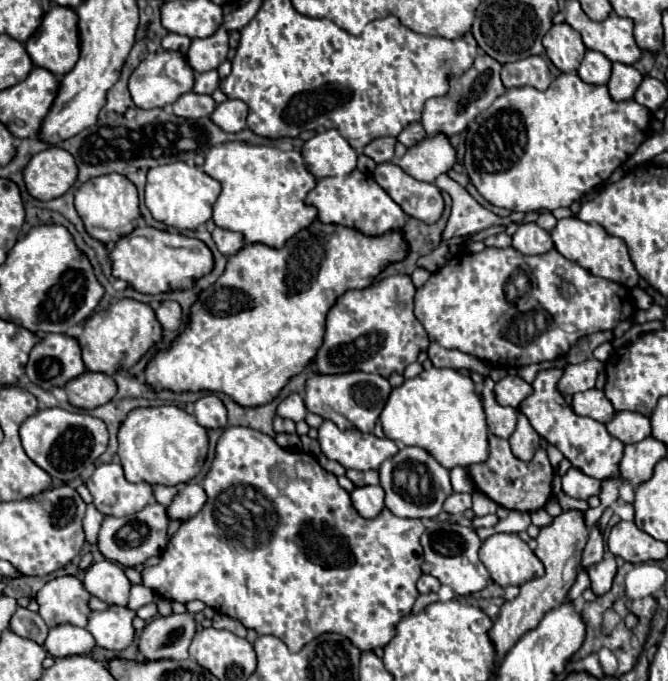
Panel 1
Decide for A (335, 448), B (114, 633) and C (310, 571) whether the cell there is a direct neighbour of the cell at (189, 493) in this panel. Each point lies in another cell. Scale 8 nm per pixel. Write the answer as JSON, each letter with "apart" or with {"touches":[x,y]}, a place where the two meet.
{"A":"apart","B":"apart","C":{"touches":[202,505]}}

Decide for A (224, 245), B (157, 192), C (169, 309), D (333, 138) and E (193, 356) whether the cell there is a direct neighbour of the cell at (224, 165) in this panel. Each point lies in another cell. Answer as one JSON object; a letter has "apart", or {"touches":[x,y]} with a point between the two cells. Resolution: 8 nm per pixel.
{"A":{"touches":[235,231]},"B":{"touches":[220,186]},"C":"apart","D":{"touches":[306,165]},"E":{"touches":[286,241]}}

